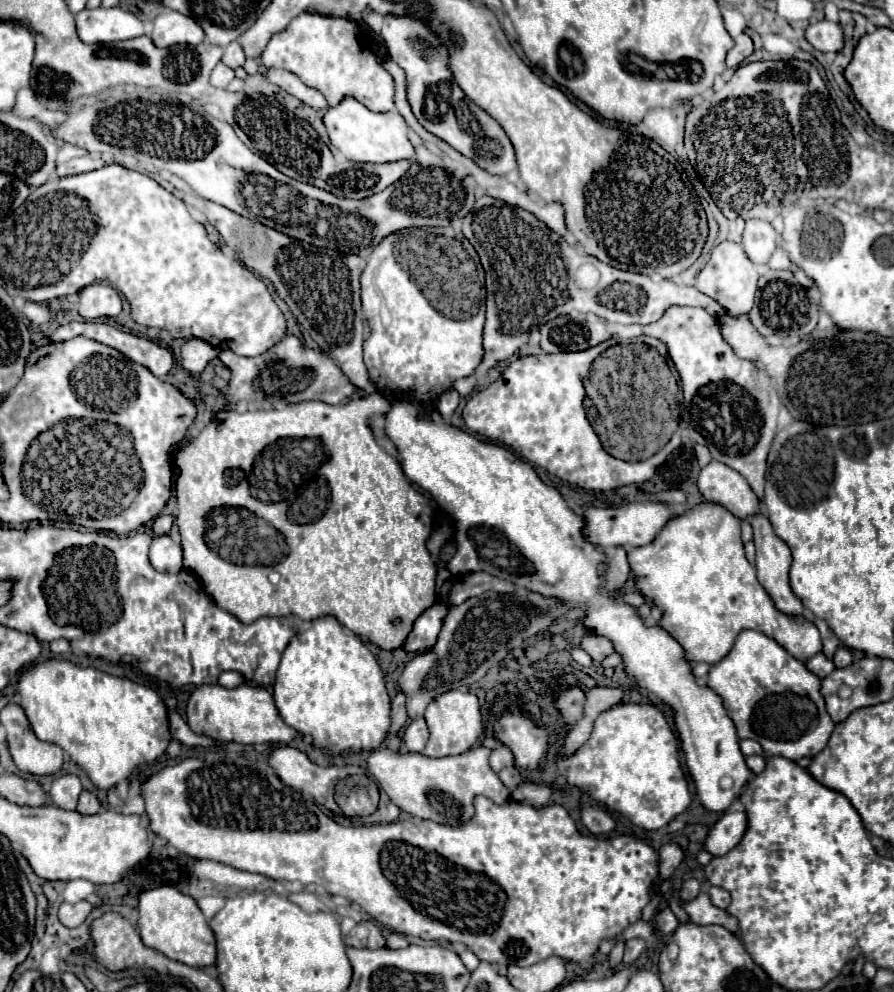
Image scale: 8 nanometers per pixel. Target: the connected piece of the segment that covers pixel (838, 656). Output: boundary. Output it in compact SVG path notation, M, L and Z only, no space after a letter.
M840 645L840 647L836 649L836 653L834 653L832 661L834 661L834 665L836 665L836 667L850 665L850 663L852 663L852 653L850 653L850 649L848 649L848 647L844 647L844 645Z

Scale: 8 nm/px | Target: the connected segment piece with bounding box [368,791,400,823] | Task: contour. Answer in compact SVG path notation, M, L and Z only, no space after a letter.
M382 791L382 799L380 799L380 805L376 809L376 813L372 813L368 817L368 823L392 823L396 821L400 815L400 809L388 799L388 795L384 795Z

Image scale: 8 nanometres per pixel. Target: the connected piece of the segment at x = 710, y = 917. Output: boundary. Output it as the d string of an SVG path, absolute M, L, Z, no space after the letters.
M702 891L700 897L696 897L694 901L688 901L688 905L684 905L686 913L690 915L690 921L696 925L724 925L728 931L736 933L738 931L738 921L734 917L730 917L726 911L714 907L710 903L710 897Z

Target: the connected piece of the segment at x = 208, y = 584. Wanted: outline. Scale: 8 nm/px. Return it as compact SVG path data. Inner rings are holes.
M372 393L360 399L350 399L344 405L328 405L322 401L302 401L302 403L292 403L286 405L284 409L270 409L270 411L244 411L238 413L234 407L222 409L216 413L216 419L206 425L198 437L190 439L184 447L176 449L172 453L172 461L178 467L178 477L176 477L176 501L178 501L178 517L176 525L180 529L182 537L182 553L184 553L184 567L194 571L200 581L204 591L216 601L218 607L230 611L232 615L240 617L246 625L256 621L258 617L286 617L286 615L296 615L300 619L312 621L316 617L324 615L336 615L336 619L354 631L360 637L366 637L370 643L382 647L382 649L398 649L406 641L414 621L434 605L436 601L436 573L438 567L426 549L426 541L434 531L434 509L428 499L422 497L420 491L412 487L412 483L406 479L402 465L398 459L388 455L378 443L376 437L370 429L370 417L380 413L386 415L386 409L390 409L390 403L380 395ZM320 487L328 489L328 503L324 503L324 493L320 493ZM290 515L322 515L318 521L300 525ZM274 569L280 573L280 583L272 585L268 581L268 571Z

